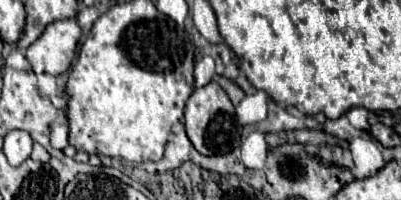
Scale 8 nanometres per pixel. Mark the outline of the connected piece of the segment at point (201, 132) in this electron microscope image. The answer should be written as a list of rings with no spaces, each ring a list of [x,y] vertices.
[[[210,82],[208,86],[196,88],[192,92],[192,96],[186,102],[186,132],[190,142],[194,144],[194,148],[198,148],[198,152],[206,154],[206,156],[214,156],[214,154],[226,154],[230,150],[234,150],[240,144],[240,132],[242,126],[236,120],[234,114],[234,106],[228,98],[228,94],[222,90],[220,84]]]

